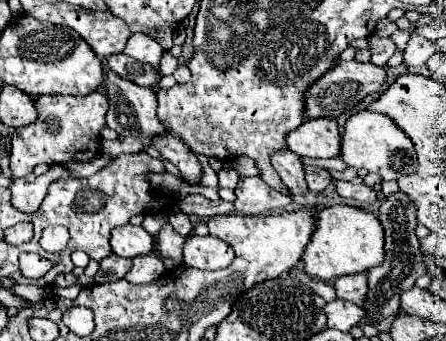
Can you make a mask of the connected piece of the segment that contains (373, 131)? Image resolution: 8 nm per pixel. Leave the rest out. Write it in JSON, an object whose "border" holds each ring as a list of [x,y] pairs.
{"border":[[[362,110],[360,114],[354,114],[346,120],[340,144],[340,158],[346,162],[346,166],[380,174],[382,180],[398,180],[418,168],[412,140],[400,128],[396,128],[396,124],[390,124],[386,116],[368,110]]]}

